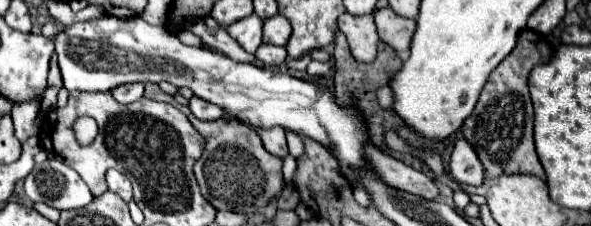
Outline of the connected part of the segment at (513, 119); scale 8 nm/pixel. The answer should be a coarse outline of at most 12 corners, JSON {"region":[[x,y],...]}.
{"region":[[524,29],[492,71],[462,135],[488,177],[546,179],[528,75],[546,37]]}

